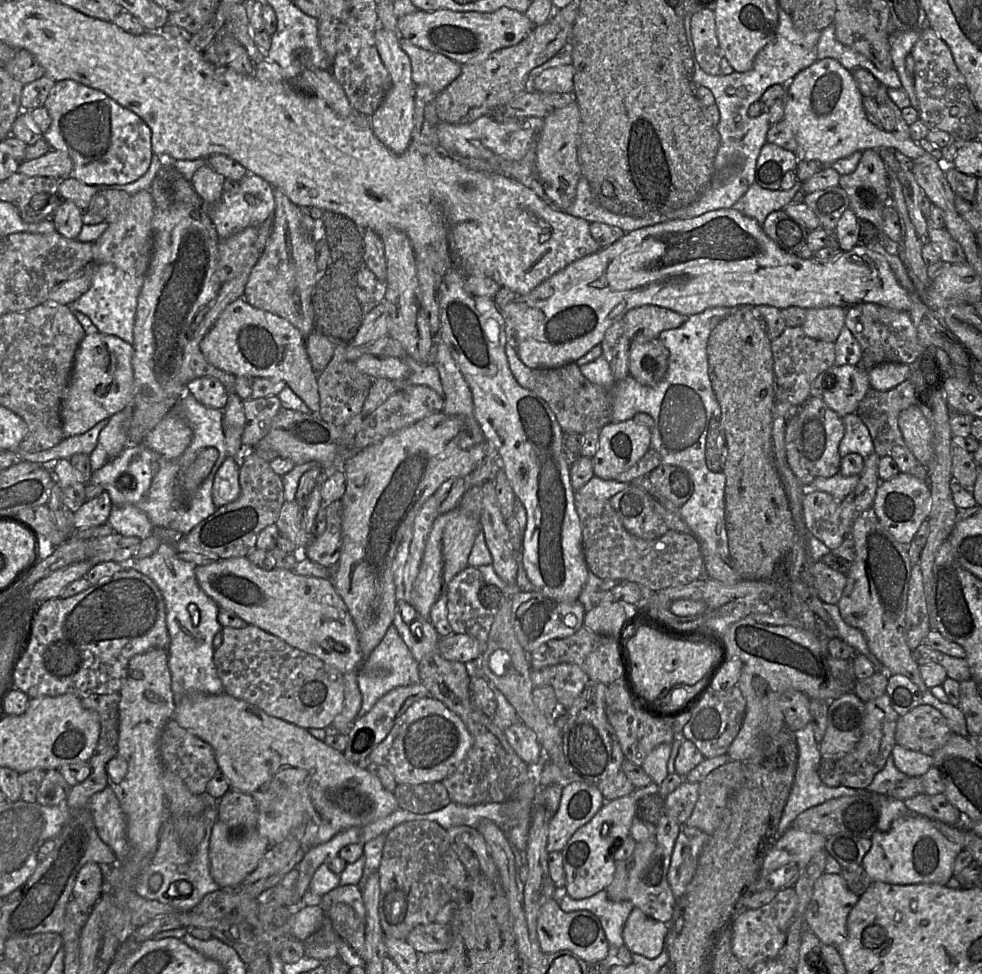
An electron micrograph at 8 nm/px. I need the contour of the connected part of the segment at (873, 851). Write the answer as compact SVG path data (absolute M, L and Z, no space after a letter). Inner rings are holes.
M912 813L895 819L888 831L876 830L870 838L871 848L862 861L869 877L873 881L890 884L947 885L953 876L953 864L961 847L941 834L934 821Z

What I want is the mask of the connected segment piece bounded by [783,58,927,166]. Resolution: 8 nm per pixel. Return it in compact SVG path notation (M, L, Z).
M825 58L816 60L809 67L800 71L789 83L785 94L783 120L791 127L797 142L795 155L797 161L819 161L831 166L839 159L849 157L854 152L867 149L889 148L905 154L912 160L927 153L916 141L904 139L897 131L887 132L874 126L866 117L862 103L863 95L851 75L837 60Z

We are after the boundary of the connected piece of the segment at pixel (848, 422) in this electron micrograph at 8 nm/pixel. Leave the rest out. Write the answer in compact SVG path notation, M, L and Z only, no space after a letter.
M857 413L843 417L843 423L845 431L838 448L841 459L850 453L857 453L865 460L875 452L869 430Z

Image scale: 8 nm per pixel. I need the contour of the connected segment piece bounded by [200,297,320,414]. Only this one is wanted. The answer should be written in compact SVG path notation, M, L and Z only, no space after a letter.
M243 297L237 298L220 314L200 349L210 364L234 376L284 381L313 413L319 414L318 374L312 369L305 337L286 319L251 306Z

